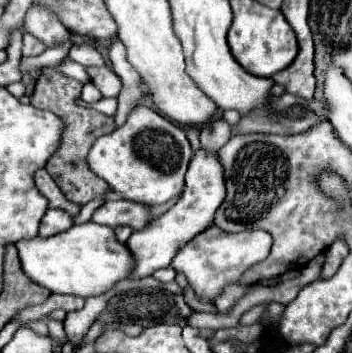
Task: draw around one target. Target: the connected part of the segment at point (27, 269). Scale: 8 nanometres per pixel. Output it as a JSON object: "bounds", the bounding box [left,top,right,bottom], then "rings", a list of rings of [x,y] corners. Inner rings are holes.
{"bounds":[16,223,134,297],"rings":[[[98,223],[74,225],[68,231],[48,237],[48,239],[28,239],[16,243],[24,273],[48,287],[52,293],[62,295],[78,295],[78,297],[94,297],[110,291],[118,281],[124,281],[134,271],[134,255],[130,249],[120,243],[112,231],[112,227],[104,227]]]}

